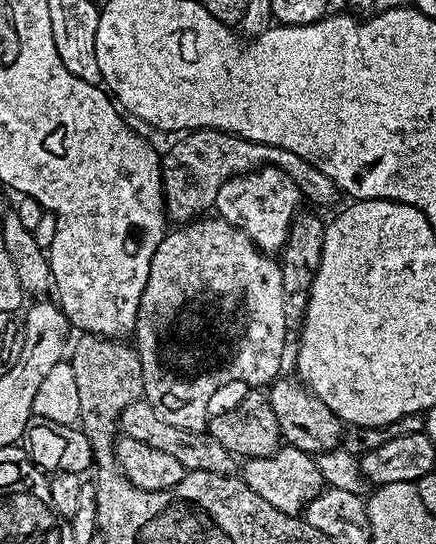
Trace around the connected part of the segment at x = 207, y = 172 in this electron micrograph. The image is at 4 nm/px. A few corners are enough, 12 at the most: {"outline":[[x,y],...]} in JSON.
{"outline":[[208,129],[161,160],[165,214],[184,225],[213,207],[232,175],[274,167],[314,208],[335,181],[282,147]]}

